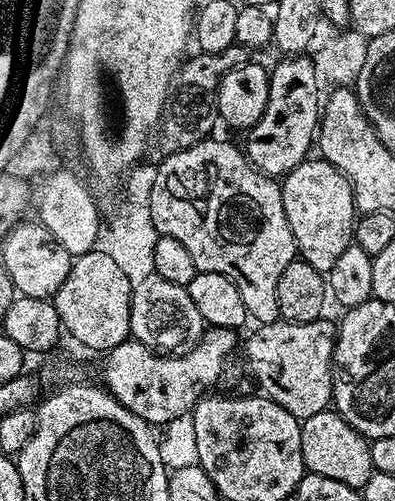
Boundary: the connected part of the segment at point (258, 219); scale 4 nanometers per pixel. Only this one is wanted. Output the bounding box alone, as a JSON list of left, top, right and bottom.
[149,139,297,325]

